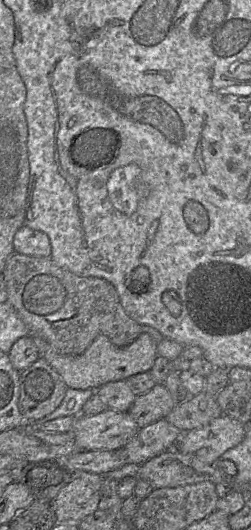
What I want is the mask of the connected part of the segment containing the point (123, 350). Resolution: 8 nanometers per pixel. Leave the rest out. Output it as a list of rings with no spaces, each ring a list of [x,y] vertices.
[[[141,332],[132,343],[124,347],[117,347],[107,336],[100,334],[80,355],[60,354],[42,338],[32,337],[39,357],[44,358],[61,376],[66,386],[73,389],[98,389],[107,382],[126,380],[135,374],[148,372],[158,357],[158,344],[145,332]]]

